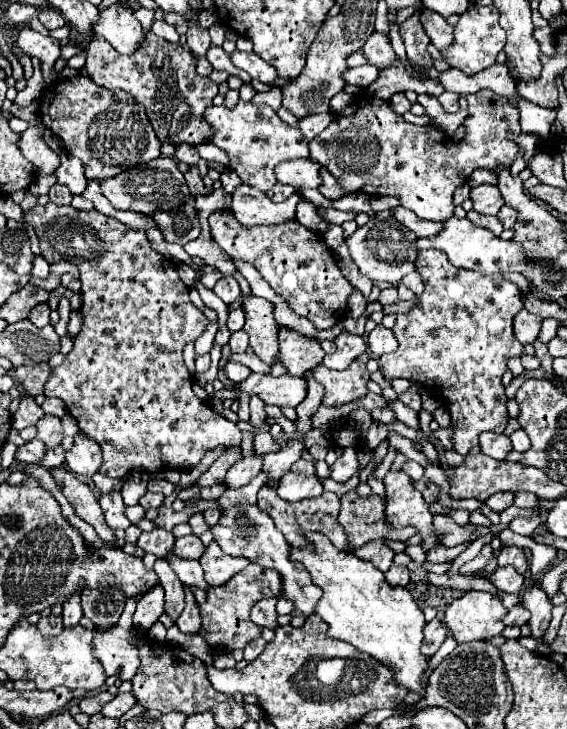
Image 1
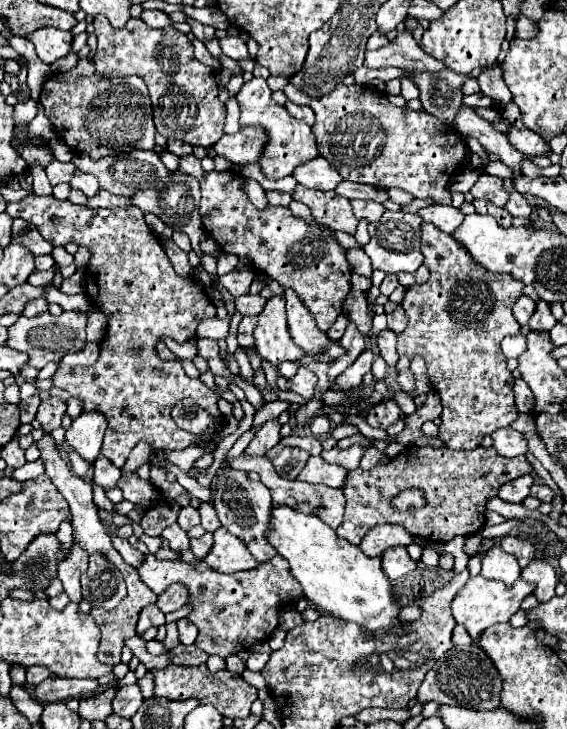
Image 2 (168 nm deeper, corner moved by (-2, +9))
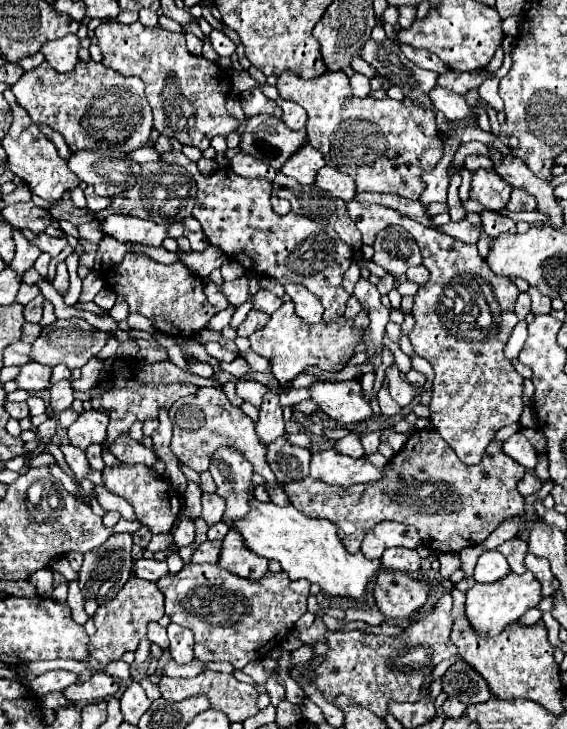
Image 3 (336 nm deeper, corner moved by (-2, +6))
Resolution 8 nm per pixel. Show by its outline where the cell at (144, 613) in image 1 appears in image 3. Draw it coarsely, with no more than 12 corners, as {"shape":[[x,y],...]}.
{"shape":[[158,623],[148,625],[148,641],[162,651],[168,649],[166,629]]}

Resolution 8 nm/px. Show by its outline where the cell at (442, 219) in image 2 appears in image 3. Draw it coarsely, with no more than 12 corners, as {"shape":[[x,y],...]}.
{"shape":[[470,221],[442,225],[454,239],[476,245],[480,227]]}

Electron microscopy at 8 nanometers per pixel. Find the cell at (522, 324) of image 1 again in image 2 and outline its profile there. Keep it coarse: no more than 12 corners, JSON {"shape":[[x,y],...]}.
{"shape":[[520,296],[514,304],[518,324],[528,326],[536,302]]}

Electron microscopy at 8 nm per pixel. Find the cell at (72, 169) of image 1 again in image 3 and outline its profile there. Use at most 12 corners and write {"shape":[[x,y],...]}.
{"shape":[[90,185],[84,195],[94,213],[110,207],[110,197],[100,197]]}

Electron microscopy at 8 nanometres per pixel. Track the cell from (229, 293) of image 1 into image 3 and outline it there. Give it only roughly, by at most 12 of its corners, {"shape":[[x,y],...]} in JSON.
{"shape":[[240,277],[222,283],[230,305],[240,307],[248,299],[248,281]]}

